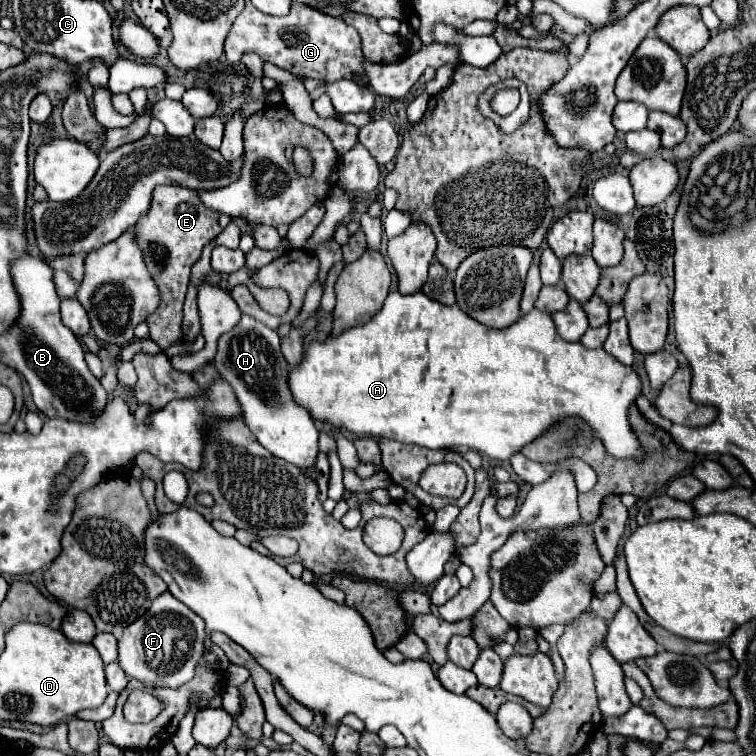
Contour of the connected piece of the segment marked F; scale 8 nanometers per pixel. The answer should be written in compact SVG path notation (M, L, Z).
M164 592L152 600L152 606L136 622L124 628L124 634L118 640L118 652L118 664L126 676L148 686L178 688L194 678L194 668L202 658L204 622L200 622L188 606Z

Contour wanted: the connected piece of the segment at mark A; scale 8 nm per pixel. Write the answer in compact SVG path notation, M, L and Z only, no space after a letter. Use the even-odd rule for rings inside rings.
M390 292L388 298L385 299L384 306L362 326L354 326L348 328L344 332L340 332L338 336L328 336L324 342L310 342L304 350L304 356L300 360L298 366L288 370L288 386L290 392L294 396L294 402L302 408L306 408L310 412L310 416L318 422L324 422L328 426L334 426L338 430L346 430L350 432L354 438L392 438L396 442L402 444L416 444L416 446L424 446L430 450L440 450L440 448L472 448L478 450L480 454L486 454L488 458L494 460L508 460L516 450L520 450L522 446L526 446L528 442L532 442L534 438L538 438L540 434L544 434L544 430L548 430L550 424L558 422L564 416L580 416L584 418L592 428L594 434L604 442L606 450L616 456L616 458L636 458L642 460L642 450L638 444L636 434L632 434L632 428L628 426L628 406L638 398L638 394L642 392L642 382L640 376L616 362L616 358L612 358L610 354L606 354L602 348L600 350L588 350L584 346L580 346L580 342L566 342L556 334L552 316L542 314L540 310L532 310L526 316L522 316L518 322L514 322L512 326L504 328L504 330L492 330L486 328L484 324L476 322L474 318L470 318L464 310L460 310L460 306L444 306L436 300L430 300L428 296L424 296L422 292L416 294L408 294L408 302L404 306L396 304L392 308L392 296L402 296L400 292ZM392 318L396 318L398 322L398 332L392 332Z

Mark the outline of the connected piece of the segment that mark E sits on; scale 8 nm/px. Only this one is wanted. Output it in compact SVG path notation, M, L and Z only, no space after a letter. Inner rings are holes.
M158 186L154 190L152 210L148 210L146 218L140 218L140 222L134 226L136 242L144 252L148 272L152 274L162 294L158 310L146 320L150 328L150 340L154 340L162 350L184 338L182 304L186 296L186 284L190 280L190 270L194 262L198 262L202 248L208 242L212 242L230 224L230 220L232 220L230 216L206 208L198 196L198 190L180 186L176 188Z

